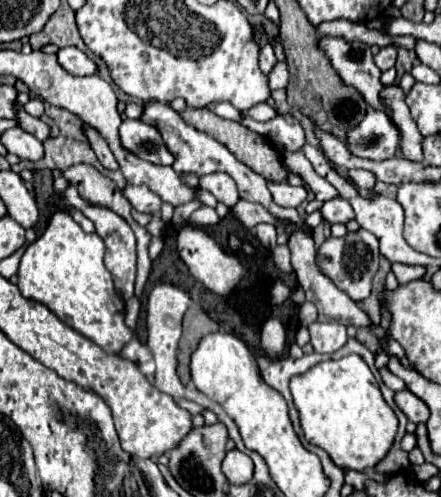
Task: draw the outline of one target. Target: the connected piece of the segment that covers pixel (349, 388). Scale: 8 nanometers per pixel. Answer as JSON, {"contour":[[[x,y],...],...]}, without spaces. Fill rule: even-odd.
{"contour":[[[349,354],[341,360],[325,360],[289,382],[305,438],[323,448],[335,466],[365,472],[375,468],[389,452],[397,434],[397,416],[385,404],[379,384],[367,364]]]}

